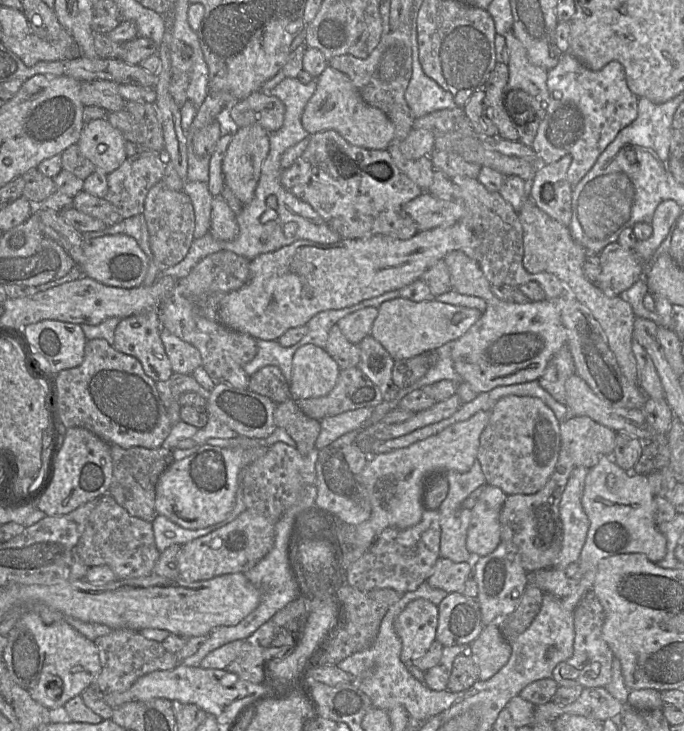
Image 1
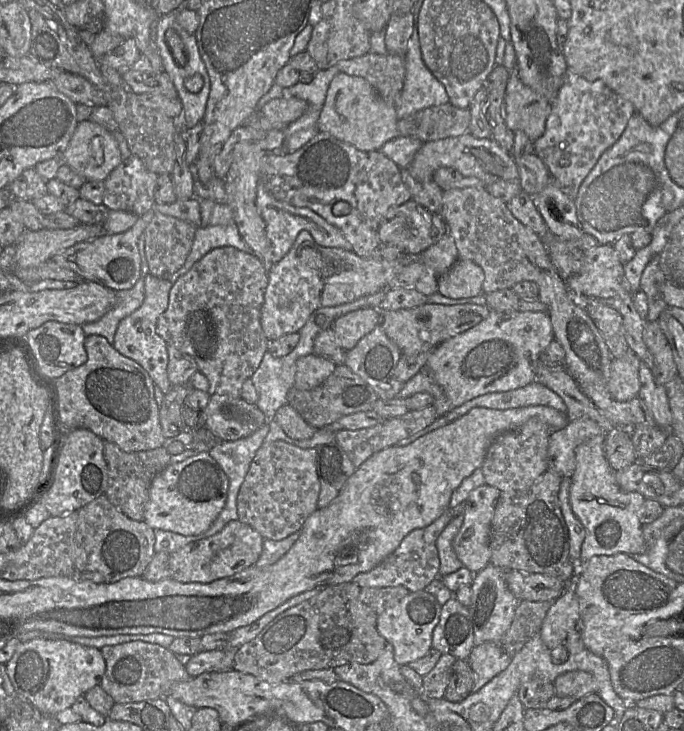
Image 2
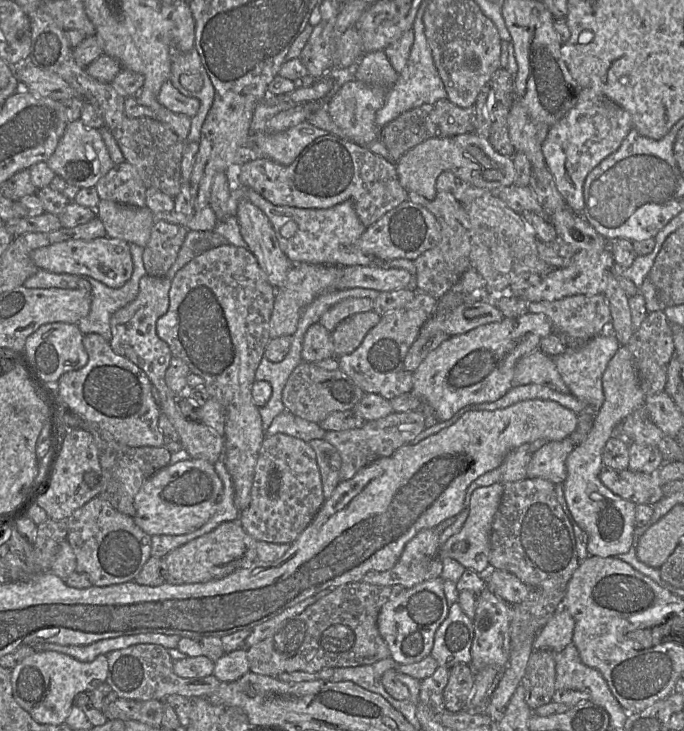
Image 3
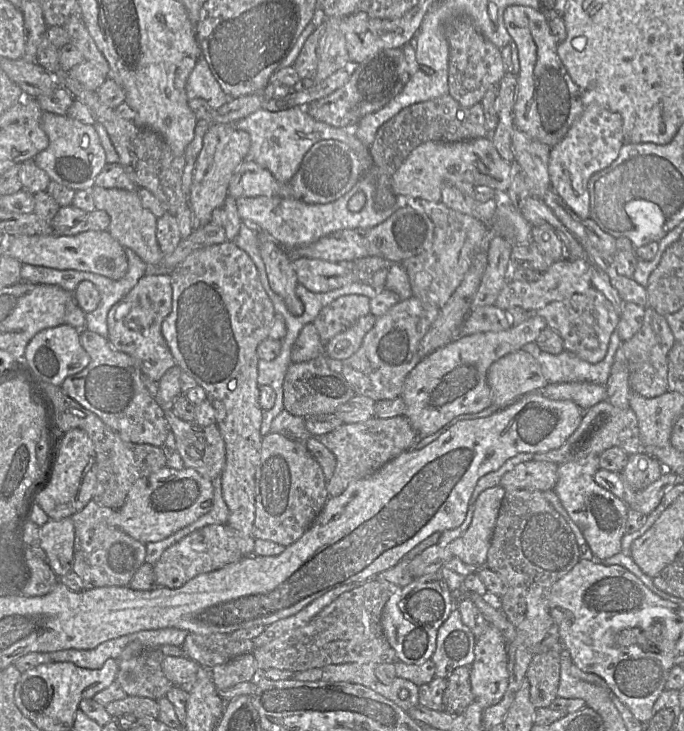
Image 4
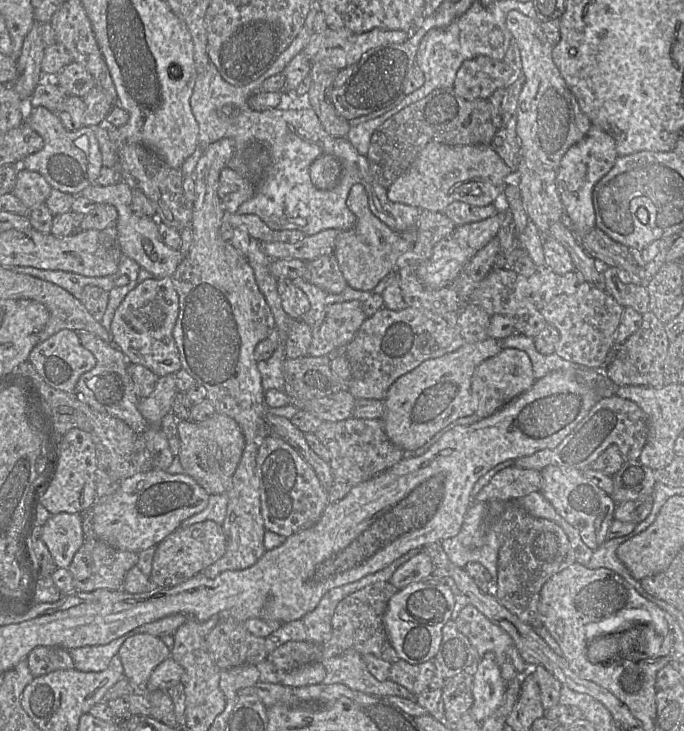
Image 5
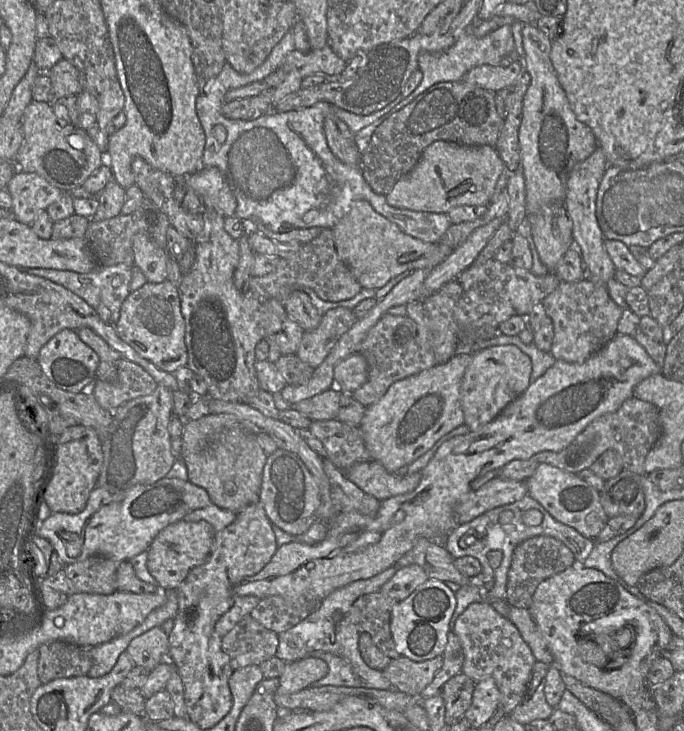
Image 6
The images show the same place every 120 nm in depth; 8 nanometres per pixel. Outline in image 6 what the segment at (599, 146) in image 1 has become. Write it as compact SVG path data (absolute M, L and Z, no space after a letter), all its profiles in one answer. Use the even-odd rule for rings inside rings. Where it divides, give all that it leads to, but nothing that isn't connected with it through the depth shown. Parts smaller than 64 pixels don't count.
M597 146L584 161L577 163L570 171L564 196L564 206L572 221L573 244L582 257L586 277L597 285L606 286L614 277L615 266L604 247L604 237L596 218L596 196L599 184L608 167L604 151Z

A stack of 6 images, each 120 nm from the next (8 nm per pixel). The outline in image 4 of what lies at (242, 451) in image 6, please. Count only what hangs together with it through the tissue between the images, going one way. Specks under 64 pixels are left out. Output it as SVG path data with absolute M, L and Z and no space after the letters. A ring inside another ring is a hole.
M163 406L165 418L176 439L176 451L187 468L195 469L199 474L213 480L221 475L226 463L225 442L217 424L200 426L195 421L187 422L175 415L170 406Z

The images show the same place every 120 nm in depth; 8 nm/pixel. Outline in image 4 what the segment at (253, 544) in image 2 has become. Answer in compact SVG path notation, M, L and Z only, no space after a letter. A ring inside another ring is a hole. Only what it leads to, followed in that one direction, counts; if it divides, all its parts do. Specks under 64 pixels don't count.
M210 524L195 530L167 548L154 565L158 587L175 589L183 586L199 574L220 569L243 557L239 548L238 534L226 524Z

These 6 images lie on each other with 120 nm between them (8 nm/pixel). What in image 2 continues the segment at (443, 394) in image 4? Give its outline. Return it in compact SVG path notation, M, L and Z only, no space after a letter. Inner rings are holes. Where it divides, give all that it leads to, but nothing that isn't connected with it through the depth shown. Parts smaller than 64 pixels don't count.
M490 311L476 326L436 346L426 369L455 408L475 397L514 390L536 381L540 353L553 339L547 311Z

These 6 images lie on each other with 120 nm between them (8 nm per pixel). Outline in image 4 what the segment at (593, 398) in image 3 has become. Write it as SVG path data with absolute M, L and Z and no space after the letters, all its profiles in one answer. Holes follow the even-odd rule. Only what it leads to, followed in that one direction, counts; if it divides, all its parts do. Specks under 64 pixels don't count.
M616 330L611 334L604 359L596 364L586 362L574 353L563 350L558 354L542 351L536 342L521 349L530 353L539 363L543 376L549 383L592 382L605 385L615 360L615 354L623 341Z

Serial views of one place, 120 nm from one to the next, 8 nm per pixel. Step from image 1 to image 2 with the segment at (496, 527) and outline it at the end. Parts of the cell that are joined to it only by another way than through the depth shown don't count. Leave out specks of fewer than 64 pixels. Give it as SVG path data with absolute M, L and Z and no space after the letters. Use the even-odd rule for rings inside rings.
M484 484L467 498L464 522L453 539L453 549L464 567L477 574L490 564L490 525L501 491Z

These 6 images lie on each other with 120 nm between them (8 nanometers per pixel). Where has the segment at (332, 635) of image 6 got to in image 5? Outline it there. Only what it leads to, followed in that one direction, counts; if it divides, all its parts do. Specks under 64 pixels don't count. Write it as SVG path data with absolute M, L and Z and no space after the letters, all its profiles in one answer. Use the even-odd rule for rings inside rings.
M422 548L412 549L406 554L404 554L403 556L393 561L389 566L387 566L386 568L382 570L379 570L373 574L368 574L355 582L348 583L339 587L335 587L327 591L324 594L324 596L321 598L317 607L313 611L307 613L300 619L283 623L277 630L275 630L271 635L265 638L266 639L265 646L268 653L271 653L277 647L279 647L280 645L288 641L309 641L309 642L328 641L331 638L331 634L332 634L332 626L331 626L332 616L333 616L336 606L342 599L364 588L365 586L368 586L377 582L390 581L392 575L400 566L402 566L404 563L409 561L411 558L413 558L420 552L422 552ZM354 649L321 661L326 668L324 684L341 683L353 690L377 697L399 696L413 699L414 696L400 684L388 679L377 680L368 670L362 655Z

